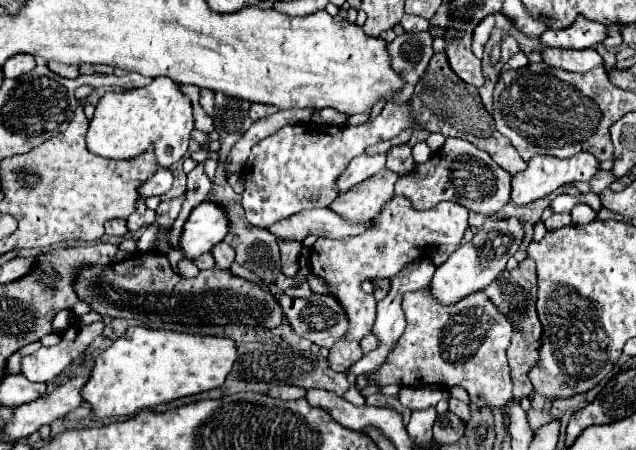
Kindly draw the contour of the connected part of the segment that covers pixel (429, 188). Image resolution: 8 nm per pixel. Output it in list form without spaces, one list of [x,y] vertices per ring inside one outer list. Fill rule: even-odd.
[[[447,139],[445,145],[431,155],[423,165],[417,165],[417,171],[397,179],[395,195],[409,197],[413,207],[423,211],[435,207],[439,201],[455,201],[469,211],[483,213],[485,217],[495,215],[511,197],[511,173],[495,165],[495,161],[473,143],[463,139]]]

